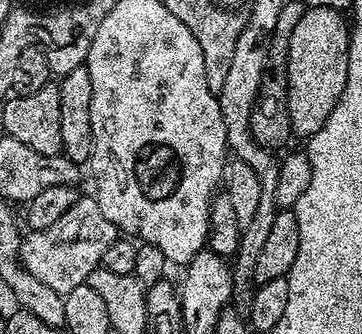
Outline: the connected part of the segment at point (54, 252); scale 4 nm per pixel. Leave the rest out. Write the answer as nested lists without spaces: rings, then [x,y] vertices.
[[[79,198],[76,199],[73,206],[69,206],[69,210],[65,210],[65,214],[61,214],[61,218],[57,218],[57,222],[53,222],[53,226],[36,232],[28,231],[23,236],[19,262],[23,265],[24,272],[33,274],[33,278],[41,278],[41,282],[45,282],[45,286],[65,294],[69,290],[73,290],[73,286],[87,283],[89,274],[93,274],[93,270],[102,265],[105,250],[109,250],[109,246],[113,246],[113,242],[120,239],[120,236],[119,228],[113,226],[113,222],[109,222],[109,218],[105,218],[105,214],[101,214],[101,206],[97,206],[97,202],[93,198],[87,198],[87,200]]]

